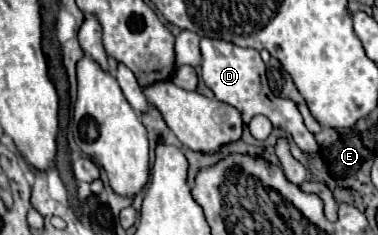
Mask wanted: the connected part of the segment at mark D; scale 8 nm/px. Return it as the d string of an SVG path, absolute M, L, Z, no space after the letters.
M202 38L200 42L200 50L202 50L202 80L204 84L214 92L216 100L234 106L240 114L242 114L242 122L248 126L248 122L252 120L252 116L256 114L264 114L266 118L270 118L270 122L284 130L286 134L290 134L290 138L298 144L298 148L310 156L320 152L320 144L316 142L314 134L304 126L302 114L298 112L296 104L290 100L282 100L276 98L270 92L268 80L266 80L266 66L260 58L260 54L252 48L240 48L234 46L230 42L222 42L222 40L212 40L212 38Z

